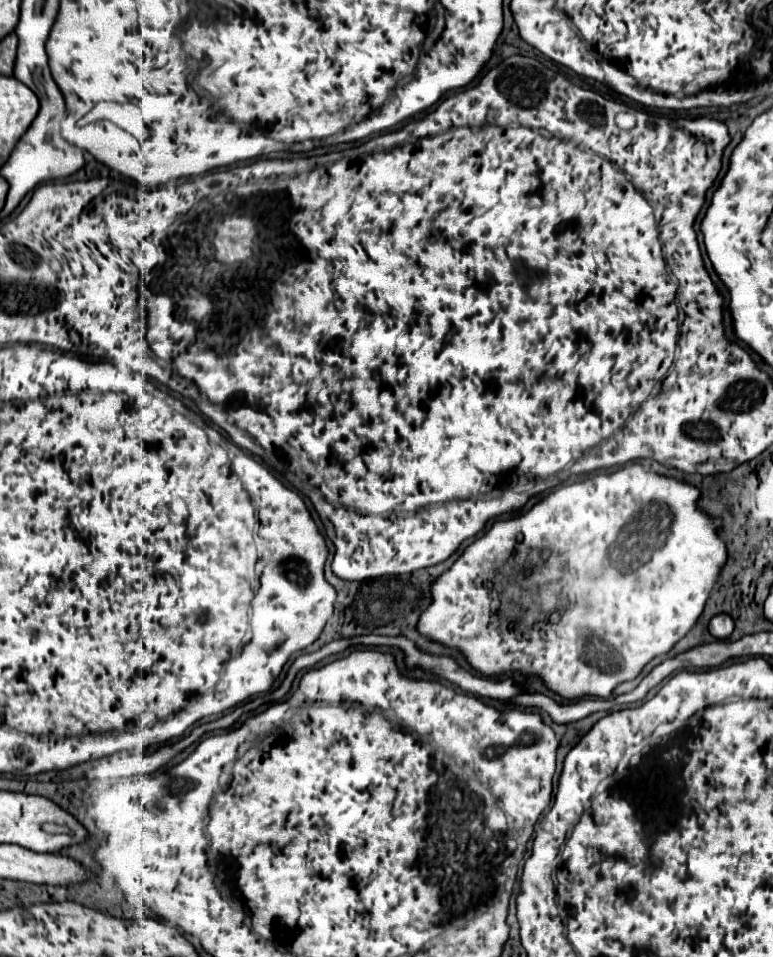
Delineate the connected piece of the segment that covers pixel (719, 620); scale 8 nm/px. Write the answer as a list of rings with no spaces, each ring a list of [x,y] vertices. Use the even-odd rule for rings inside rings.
[[[718,614],[718,616],[714,616],[714,618],[710,620],[708,630],[710,630],[710,634],[712,634],[714,638],[724,640],[724,638],[728,638],[728,636],[732,634],[734,622],[732,622],[732,618],[730,618],[728,614]]]

